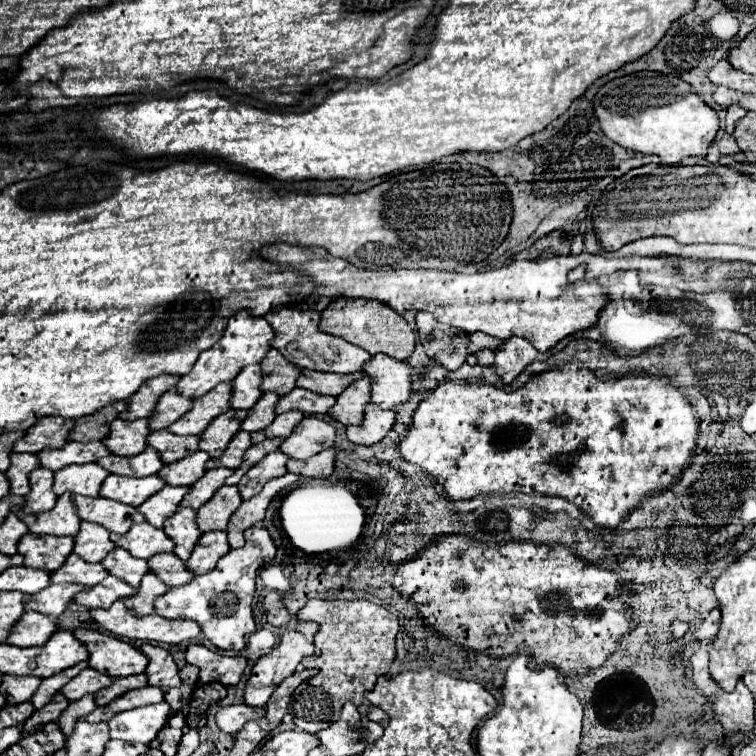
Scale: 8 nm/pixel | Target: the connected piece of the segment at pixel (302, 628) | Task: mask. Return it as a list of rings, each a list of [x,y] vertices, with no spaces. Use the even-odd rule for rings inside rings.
[[[298,622],[295,628],[292,629],[296,629],[298,632],[302,633],[309,641],[313,641],[315,634],[319,630],[319,625],[314,622]]]

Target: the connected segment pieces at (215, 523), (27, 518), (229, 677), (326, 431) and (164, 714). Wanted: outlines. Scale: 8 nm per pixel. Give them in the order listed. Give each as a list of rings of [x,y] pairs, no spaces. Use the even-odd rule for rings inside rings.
[[[223,485],[215,491],[215,495],[201,507],[197,509],[197,527],[207,533],[207,531],[225,531],[229,517],[237,511],[241,505],[241,495],[237,487]]]
[[[63,493],[51,511],[43,511],[37,515],[19,511],[17,515],[21,521],[25,521],[29,533],[35,533],[35,535],[71,535],[75,537],[79,529],[79,517],[73,509],[71,493]]]
[[[189,645],[185,653],[185,661],[199,667],[201,685],[207,685],[213,681],[223,685],[237,685],[247,665],[245,657],[227,657],[203,645]]]
[[[305,417],[293,433],[281,443],[279,451],[291,459],[307,459],[333,447],[335,427],[317,417]]]
[[[165,701],[117,713],[107,723],[109,735],[111,739],[149,745],[165,725],[169,713],[171,713],[171,707]]]

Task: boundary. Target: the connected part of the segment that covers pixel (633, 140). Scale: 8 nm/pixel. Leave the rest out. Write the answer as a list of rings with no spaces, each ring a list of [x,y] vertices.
[[[667,77],[667,91],[669,99],[677,101],[653,105],[653,109],[641,109],[641,113],[613,113],[613,109],[605,109],[605,105],[597,105],[593,101],[603,133],[627,151],[661,157],[661,163],[665,165],[677,165],[685,157],[705,157],[719,131],[717,111],[711,109],[697,93],[691,93],[689,83],[677,77]]]

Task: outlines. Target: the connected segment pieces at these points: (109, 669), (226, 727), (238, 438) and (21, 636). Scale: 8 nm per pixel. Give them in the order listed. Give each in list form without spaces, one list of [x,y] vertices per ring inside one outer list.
[[[75,629],[73,635],[89,651],[89,667],[109,677],[127,677],[145,671],[147,657],[129,643],[93,629]]]
[[[245,703],[219,707],[219,711],[217,711],[217,725],[221,731],[225,731],[229,735],[235,735],[251,719],[257,719],[257,709],[253,709]]]
[[[239,431],[227,445],[227,449],[223,451],[223,455],[219,457],[221,467],[227,469],[237,469],[243,461],[243,453],[251,447],[251,437],[247,431]]]
[[[25,611],[21,619],[13,625],[7,643],[15,647],[33,647],[33,645],[43,645],[49,635],[55,633],[55,623],[41,613],[35,611]]]

